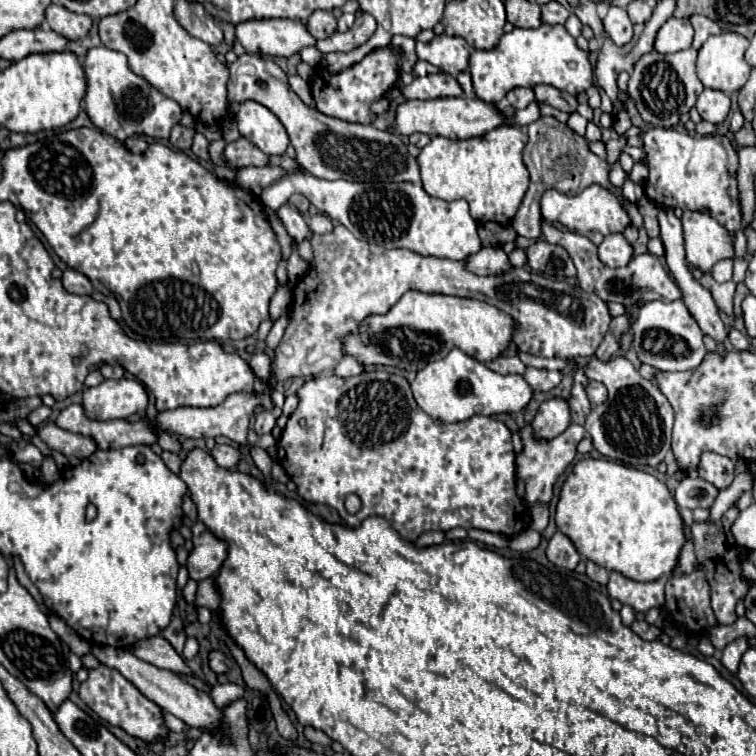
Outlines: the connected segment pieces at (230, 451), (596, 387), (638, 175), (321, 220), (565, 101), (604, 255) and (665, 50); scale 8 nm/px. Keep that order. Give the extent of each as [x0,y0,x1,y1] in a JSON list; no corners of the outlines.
[[210,444,240,470],[586,382,608,406],[630,160,648,186],[310,214,334,234],[534,86,578,112],[598,234,632,268],[654,18,692,54]]

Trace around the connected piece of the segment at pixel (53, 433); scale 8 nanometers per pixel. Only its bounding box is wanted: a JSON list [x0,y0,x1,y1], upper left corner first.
[38,422,98,458]

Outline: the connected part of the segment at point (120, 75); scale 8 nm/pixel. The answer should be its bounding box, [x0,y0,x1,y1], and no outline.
[84,46,182,142]

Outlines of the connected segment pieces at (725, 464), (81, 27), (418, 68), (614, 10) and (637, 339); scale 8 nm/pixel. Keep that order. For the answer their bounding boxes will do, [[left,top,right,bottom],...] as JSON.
[[698,452,734,490],[46,4,92,40],[412,60,441,77],[604,6,632,46],[632,298,708,372]]

